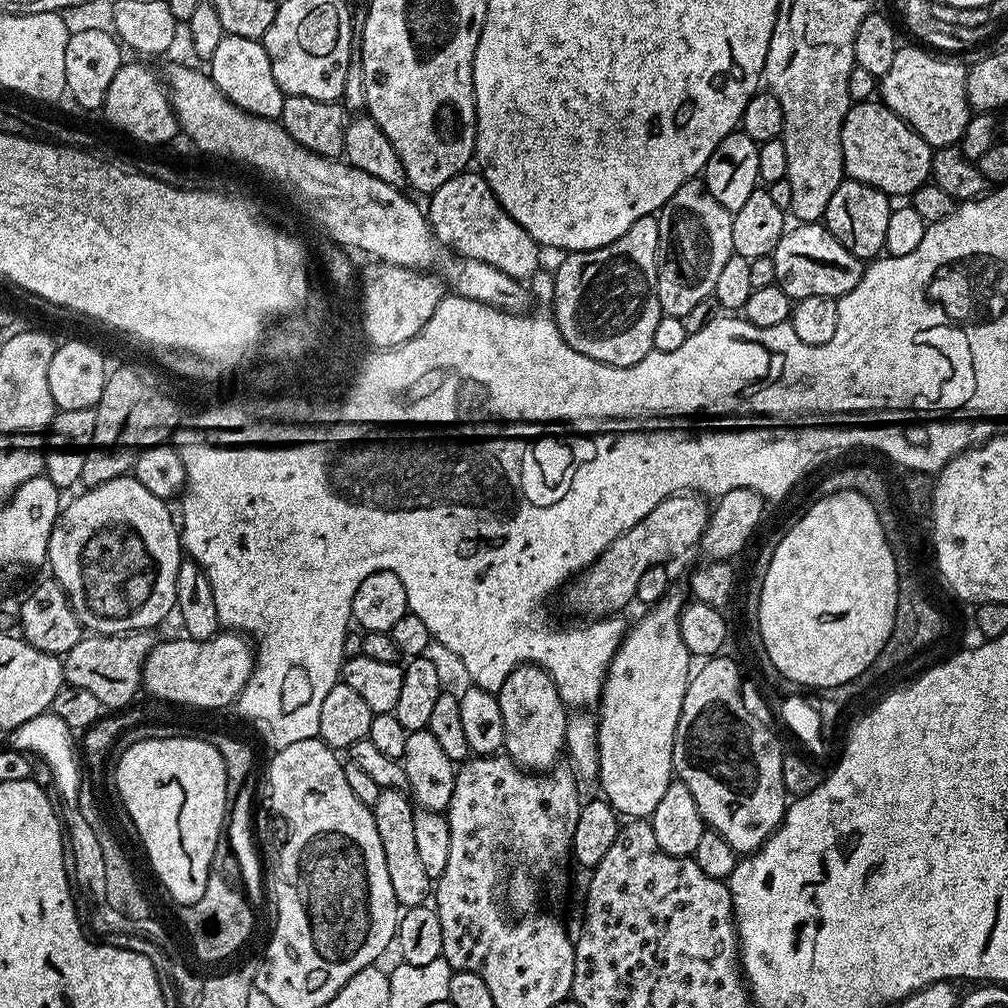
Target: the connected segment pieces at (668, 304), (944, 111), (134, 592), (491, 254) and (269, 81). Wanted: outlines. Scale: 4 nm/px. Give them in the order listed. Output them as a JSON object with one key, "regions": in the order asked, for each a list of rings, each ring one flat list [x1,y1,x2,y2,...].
{"regions":[[[703,179,688,180,658,213,656,289,661,313,683,318,698,302,709,299,732,250,732,213,708,193]],[[897,47,890,70,879,77,879,99,895,116,901,116,932,149,959,145,973,115,966,98,968,68,956,60,939,60,931,56,936,54,920,48]],[[125,474,107,480,97,488,90,488,81,491,81,496,77,500,72,500,63,505,59,518,56,520,54,530,50,534,50,546,48,547,47,567,52,567,50,572,51,579,58,581,74,614,80,619,81,629,97,636,122,636,125,632,142,632,155,629,155,624,160,624,168,615,173,615,176,606,176,579,178,578,178,566,182,559,182,536,178,531,178,524,172,521,172,512,168,509,169,505,160,500,142,482,138,482,131,475]],[[465,170,450,178,450,182,442,182,430,200,432,205,426,208,428,222,445,249,466,260,486,262,486,266,494,266,521,282,528,282,539,270,541,245,510,218,479,171]],[[224,35,222,42,218,42,218,50,212,55,210,75,221,94,249,116,276,120,282,114,286,94,278,82,274,82,274,70,270,70,270,58,261,41]]]}

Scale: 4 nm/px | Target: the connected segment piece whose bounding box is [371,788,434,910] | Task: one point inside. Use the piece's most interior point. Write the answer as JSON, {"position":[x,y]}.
{"position":[394,812]}

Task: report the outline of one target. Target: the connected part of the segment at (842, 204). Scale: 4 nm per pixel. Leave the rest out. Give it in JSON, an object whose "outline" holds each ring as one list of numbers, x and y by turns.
{"outline":[[845,178,830,197,830,206,824,211,823,225,860,260,871,262,884,252,886,226,890,223,890,214,894,204,888,193,879,188,863,184,851,178]]}

